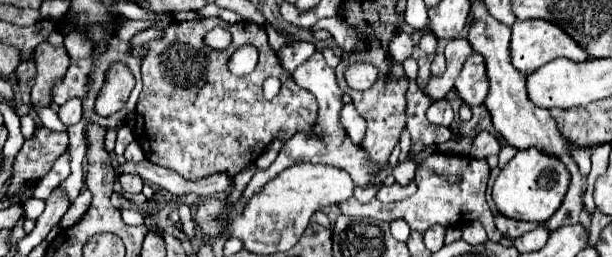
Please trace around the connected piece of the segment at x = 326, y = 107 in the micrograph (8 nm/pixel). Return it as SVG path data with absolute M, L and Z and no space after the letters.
M314 52L306 62L302 62L294 72L292 72L292 80L300 86L300 88L306 88L308 92L312 92L318 100L318 124L316 124L316 134L314 136L302 136L302 134L296 134L294 138L290 138L280 154L276 156L274 164L268 168L268 170L258 170L250 184L246 186L244 190L244 196L242 198L250 198L250 194L254 194L254 190L262 190L262 186L266 186L266 182L274 180L280 172L284 172L286 168L294 166L294 164L302 164L302 162L310 162L310 164L332 164L332 166L338 166L338 168L346 168L348 174L352 174L352 180L356 186L360 188L366 188L370 186L370 182L374 180L374 176L380 172L378 166L374 166L374 162L370 162L366 158L366 154L360 152L358 146L352 144L352 140L348 138L346 130L342 128L340 124L340 110L342 110L342 90L338 88L336 84L336 74L334 74L334 68L330 68L326 62L324 62L324 56L322 52Z

